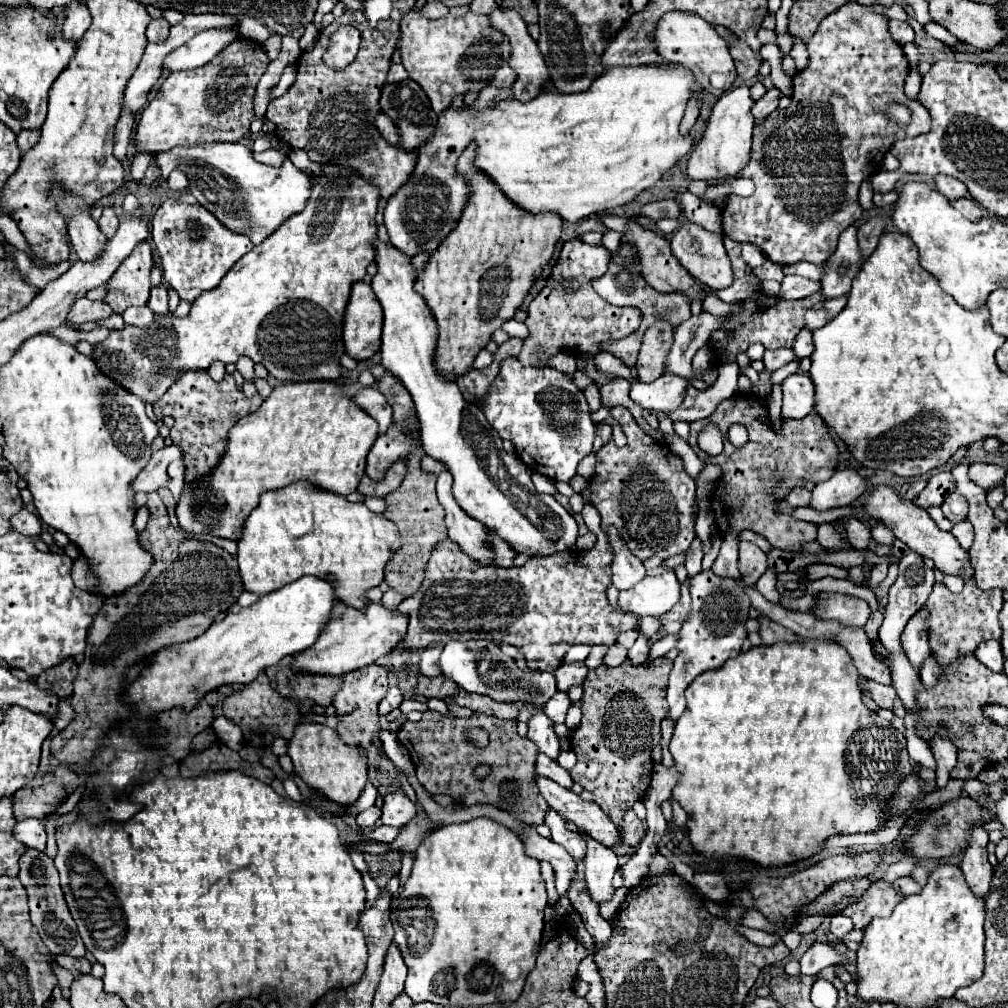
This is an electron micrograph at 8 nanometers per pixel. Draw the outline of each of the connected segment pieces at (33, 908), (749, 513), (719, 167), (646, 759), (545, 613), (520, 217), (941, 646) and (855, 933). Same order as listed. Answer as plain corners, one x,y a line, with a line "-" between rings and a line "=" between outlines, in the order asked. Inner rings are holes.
27,849
25,855
21,855
19,859
19,881
23,883
23,887
27,889
29,895
29,911
31,911
31,923
37,927
43,943
47,945
47,949
57,955
57,953
65,953
65,955
73,955
73,957
85,957
85,945
79,937
79,931
75,927
75,921
67,909
67,903
63,899
63,891
59,885
59,873
53,865
53,859
47,857
41,851
33,851
=
735,395
723,403
717,405
713,415
705,421
693,421
691,423
691,437
689,445
697,453
697,457
703,463
717,463
723,467
723,475
717,481
717,489
713,493
711,505
715,511
717,527
723,537
721,551
711,567
711,571
719,577
729,577
739,581
739,569
737,569
737,533
741,529
753,529
763,537
769,537
769,543
779,549
787,551
799,551
803,541
811,541
817,537
817,525
807,521
797,521
791,515
779,515
775,513
777,501
781,501
789,489
799,487
801,479
807,481
825,481
829,475
835,473
837,467
837,445
831,439
823,419
813,411
803,421
783,421
781,431
773,431
769,423
757,421
757,415
761,413
761,403
745,399
741,395
-
711,423
717,425
721,435
725,437
725,449
721,455
707,455
699,443
697,435
703,431
703,425
-
731,423
741,423
749,431
749,441
743,447
733,447
727,439
727,429
=
749,85
733,87
719,97
719,101
715,103
715,107
711,111
705,135
701,137
697,147
693,147
693,153
689,157
689,165
687,165
689,179
705,179
705,181
723,179
729,175
737,175
745,167
745,163
749,161
751,131
753,131
753,123
755,123
755,119
751,115
753,103
755,101
751,97
=
667,657
641,665
625,659
619,667
599,665
589,669
583,681
583,719
571,735
577,765
569,773
575,783
595,795
595,803
617,827
623,823
623,813
645,797
651,783
651,751
661,741
661,721
667,715
665,689
671,663
=
586,504
581,512
590,531
596,535
596,543
589,551
563,551
553,555
535,555
523,567
481,567
469,555
457,547
449,537
443,539
433,551
425,569
425,577
415,595
401,601
401,611
409,615
409,629
403,639
405,649
417,651
425,649
433,643
449,643
453,639
471,641
471,639
487,639
515,645
527,657
531,669
539,671
555,671
563,661
569,645
605,645
611,647
617,643
617,635
637,627
637,617
632,613
617,612
607,605
605,589
611,583
611,551
609,541
601,529
601,517
591,504
=
469,143
469,147
461,153
457,161
457,175
461,175
469,187
469,197
461,211
461,217
453,227
453,231
437,247
437,251
429,255
425,269
417,275
415,281
415,289
427,301
429,309
437,319
439,341
437,341
435,361
437,361
437,369
449,379
455,379
463,371
471,369
473,359
491,339
491,333
499,329
503,321
511,319
515,315
515,309
521,307
535,277
539,277
541,269
551,259
563,225
563,219
557,213
533,215
517,207
507,195
503,195
497,183
493,183
493,179
489,179
485,171
475,167
475,147
477,147
475,143
=
973,579
965,581
965,587
961,593
951,593
943,583
935,583
933,591
925,603
927,607
927,623
929,623
929,647
939,665
949,665
965,655
973,655
979,643
985,643
989,639
999,641
1003,631
997,621
997,615
1001,611
1003,597
1001,589
993,591
981,591
=
873,883
869,891
863,895
863,899
857,905
847,907
843,913
849,915
855,923
855,929
845,937
845,943
849,949
857,949
861,945
863,929
869,925
873,917
889,917
893,907
901,901
901,895
895,893
891,885
885,883

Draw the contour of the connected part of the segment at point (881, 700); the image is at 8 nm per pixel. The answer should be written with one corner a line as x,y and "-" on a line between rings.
867,681
861,685
873,699
879,707
885,707
885,709
891,709
895,699
897,699
897,693
893,691
893,687
885,687
881,683
873,683
873,681

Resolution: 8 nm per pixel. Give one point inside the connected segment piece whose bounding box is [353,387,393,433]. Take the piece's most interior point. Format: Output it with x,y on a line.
370,399

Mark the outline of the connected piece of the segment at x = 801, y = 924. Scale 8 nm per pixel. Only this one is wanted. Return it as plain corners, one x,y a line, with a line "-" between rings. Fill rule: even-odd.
821,913
821,915
803,915
803,917
799,917
799,921
797,921
797,925
793,927
795,931
799,931
799,933
809,933
809,931
815,931
819,925
821,925
821,921
827,917
827,913

